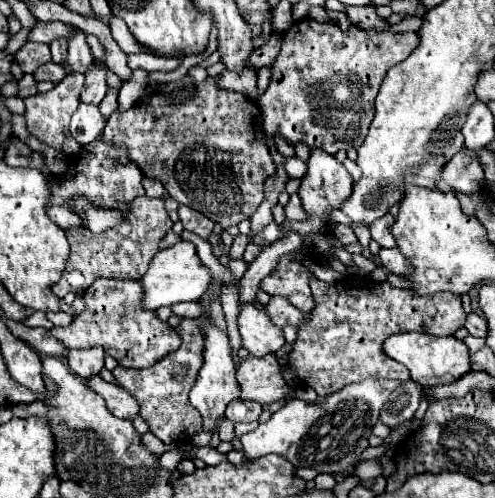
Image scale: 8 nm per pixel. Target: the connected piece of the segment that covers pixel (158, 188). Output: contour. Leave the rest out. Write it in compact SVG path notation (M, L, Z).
M144 177L144 189L146 189L146 195L148 197L166 197L166 191L164 191L162 183L158 183L154 179Z

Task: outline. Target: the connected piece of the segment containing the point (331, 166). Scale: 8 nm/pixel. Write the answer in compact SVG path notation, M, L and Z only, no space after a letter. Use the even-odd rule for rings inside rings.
M312 151L310 153L310 159L308 159L308 171L306 175L302 177L302 183L300 183L300 189L302 189L302 205L304 209L308 211L310 219L308 221L302 221L302 223L290 223L290 221L284 221L282 223L282 235L288 233L288 231L298 231L304 235L304 245L306 247L312 247L310 243L310 233L320 233L320 231L332 231L332 225L328 219L326 219L326 213L334 207L340 207L340 203L344 199L350 197L352 193L352 177L350 173L344 169L344 165L340 161L336 161L336 157L332 155L326 155L324 151ZM322 225L328 225L328 229L322 229Z

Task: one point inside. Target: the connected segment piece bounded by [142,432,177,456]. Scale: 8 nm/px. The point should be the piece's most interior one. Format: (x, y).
(154, 444)

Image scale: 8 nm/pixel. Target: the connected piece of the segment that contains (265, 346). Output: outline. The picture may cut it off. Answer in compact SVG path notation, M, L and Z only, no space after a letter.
M252 303L240 305L238 327L242 335L242 345L254 355L264 357L268 353L276 353L284 345L282 329L278 329L266 311L256 309Z

